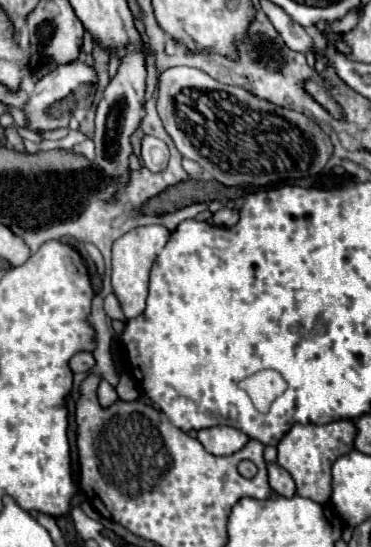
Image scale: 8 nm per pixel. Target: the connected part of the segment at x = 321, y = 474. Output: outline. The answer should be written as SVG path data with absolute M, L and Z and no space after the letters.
M333 421L327 425L293 425L289 433L279 441L277 465L287 469L297 483L297 495L309 497L317 503L327 503L331 497L331 465L345 453L353 449L355 423L353 421Z

